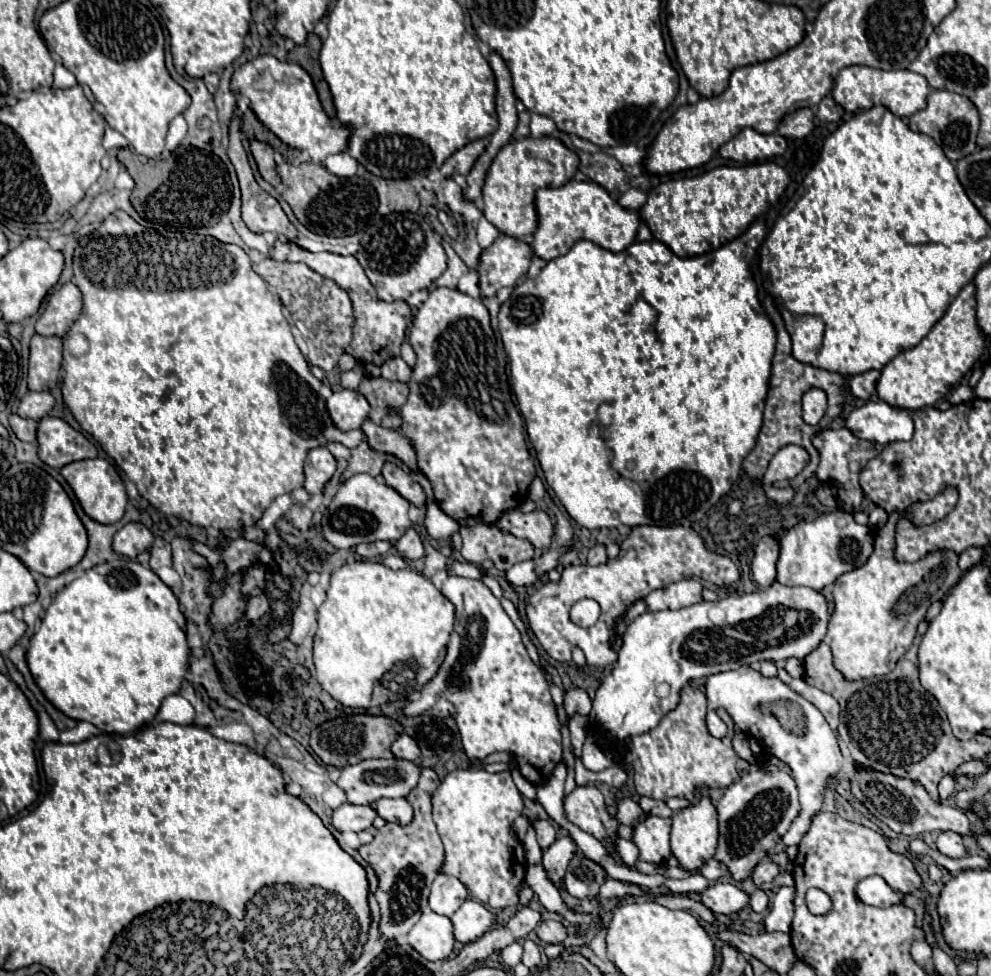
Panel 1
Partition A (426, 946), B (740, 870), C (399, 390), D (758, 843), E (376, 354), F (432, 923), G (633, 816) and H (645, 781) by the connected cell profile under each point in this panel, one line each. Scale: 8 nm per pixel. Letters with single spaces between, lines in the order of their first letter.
A F
B D
C
E
G
H

